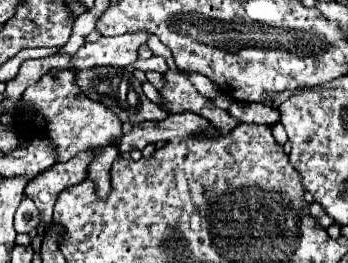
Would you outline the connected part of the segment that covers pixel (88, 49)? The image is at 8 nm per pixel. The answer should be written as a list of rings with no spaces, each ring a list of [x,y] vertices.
[[[127,32],[121,36],[101,36],[97,42],[85,42],[73,56],[73,70],[95,66],[129,66],[137,60],[137,48],[145,44],[147,32]]]

